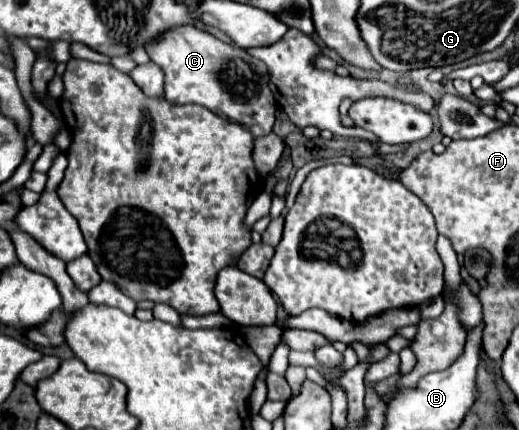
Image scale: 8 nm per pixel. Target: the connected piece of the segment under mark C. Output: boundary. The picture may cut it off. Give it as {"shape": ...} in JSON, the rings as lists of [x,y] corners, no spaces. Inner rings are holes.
{"shape":[[[191,24],[169,28],[159,40],[145,46],[149,58],[165,72],[165,98],[173,104],[201,104],[211,112],[243,124],[253,136],[265,136],[275,122],[277,102],[269,88],[269,68],[247,54],[245,48],[225,44]],[[231,76],[235,82],[231,82]]]}

